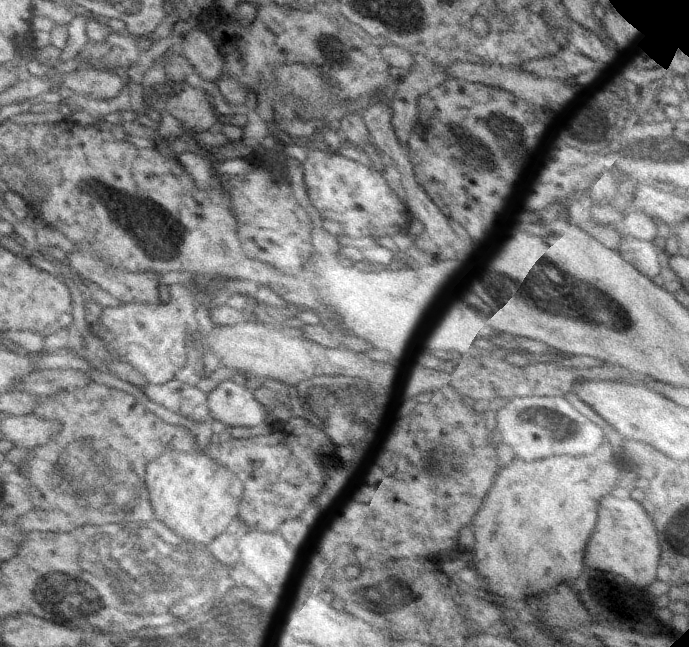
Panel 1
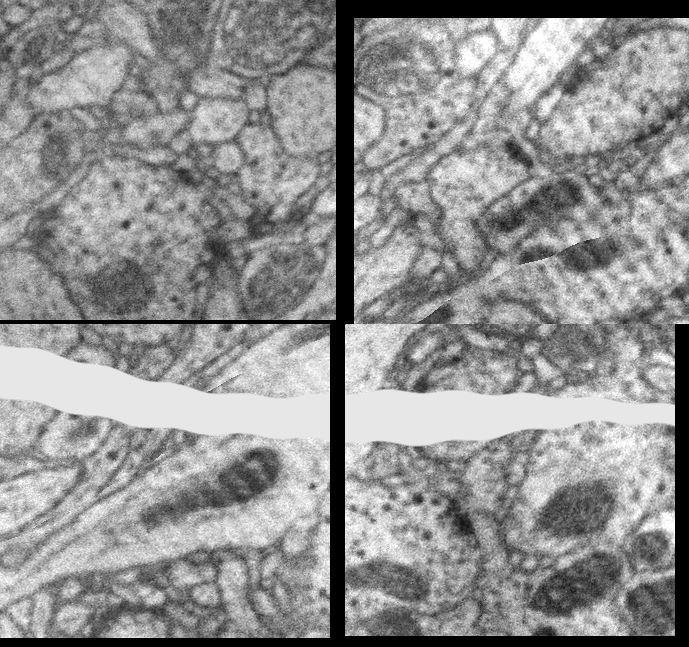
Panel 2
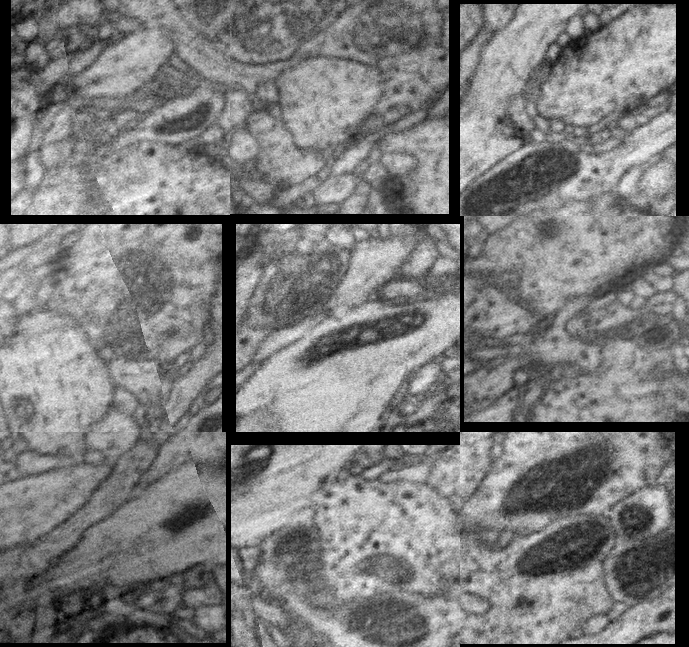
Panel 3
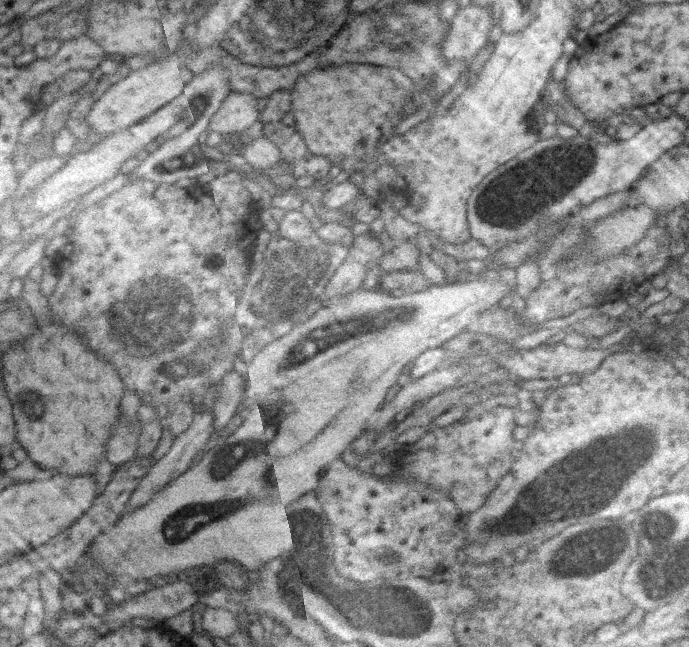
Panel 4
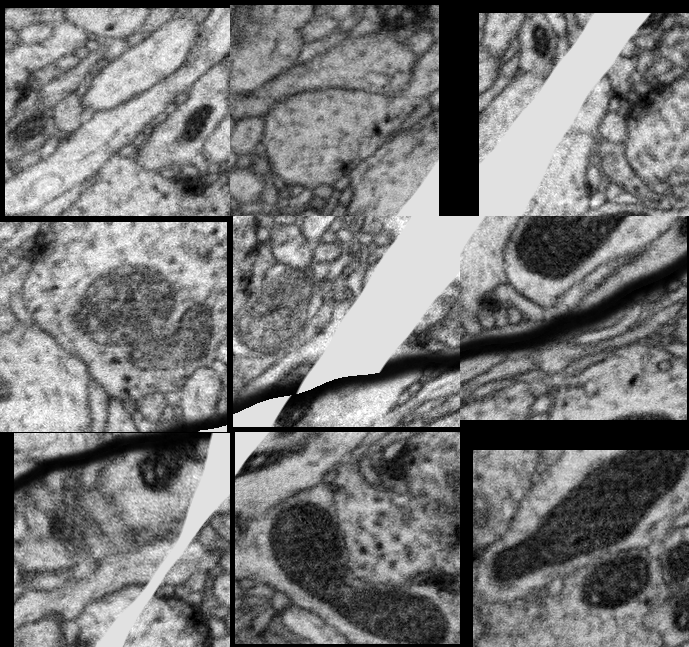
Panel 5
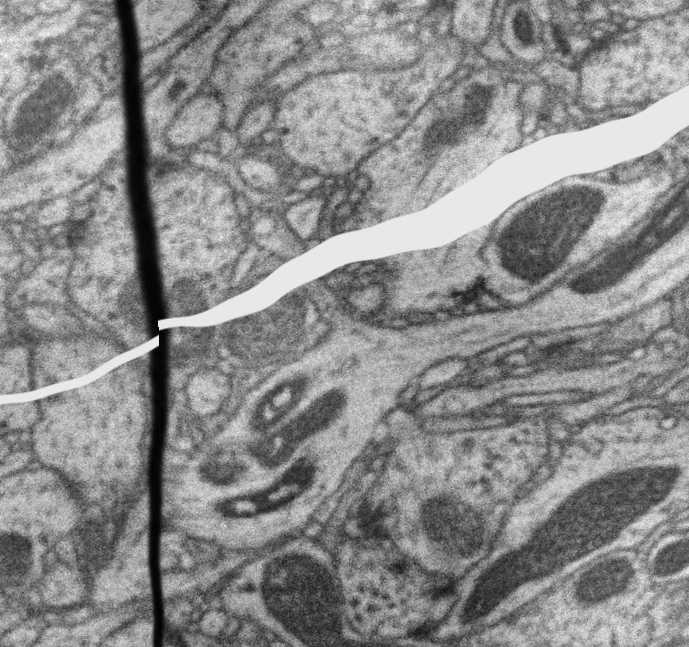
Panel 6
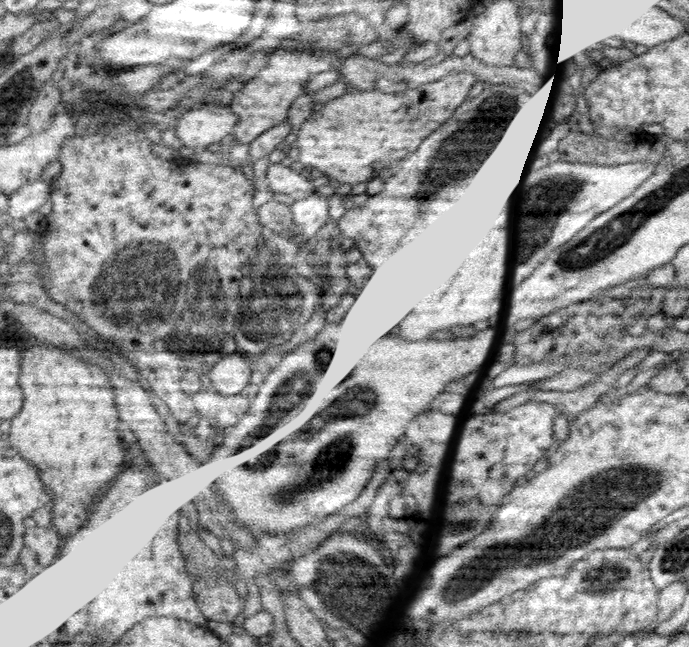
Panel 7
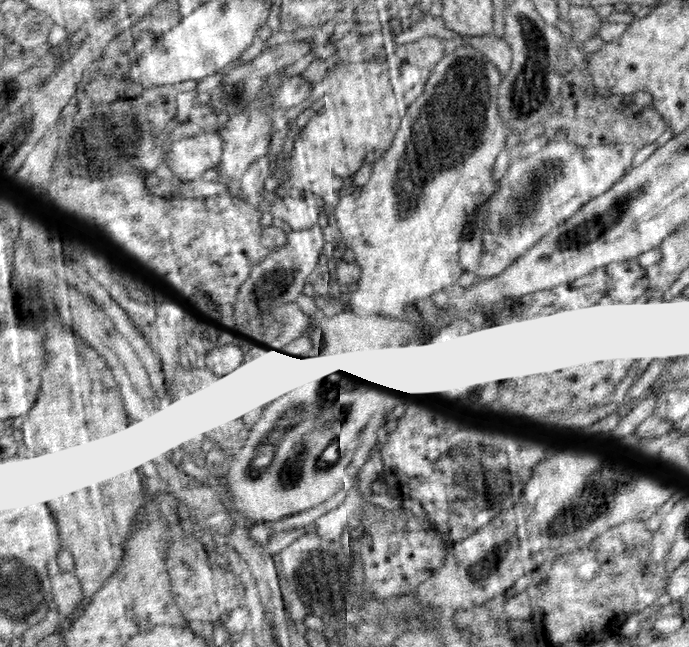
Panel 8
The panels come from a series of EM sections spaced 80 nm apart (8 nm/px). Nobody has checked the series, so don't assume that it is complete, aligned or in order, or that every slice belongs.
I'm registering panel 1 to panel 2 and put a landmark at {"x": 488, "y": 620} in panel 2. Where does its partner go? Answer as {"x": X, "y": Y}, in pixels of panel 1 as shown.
{"x": 470, "y": 51}

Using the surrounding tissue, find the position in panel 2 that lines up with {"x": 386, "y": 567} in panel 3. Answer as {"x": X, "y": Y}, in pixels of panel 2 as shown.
{"x": 392, "y": 578}

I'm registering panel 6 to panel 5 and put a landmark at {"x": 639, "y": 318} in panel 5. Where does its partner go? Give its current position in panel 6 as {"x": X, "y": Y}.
{"x": 639, "y": 378}

